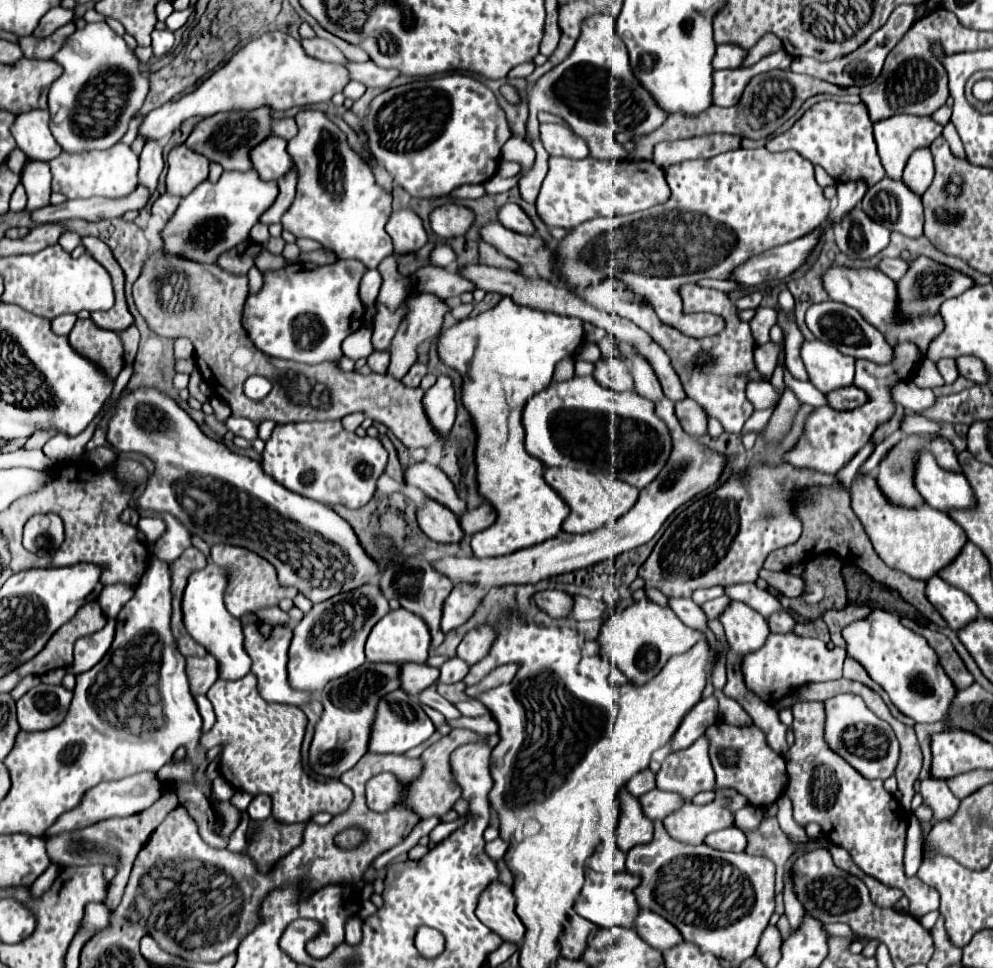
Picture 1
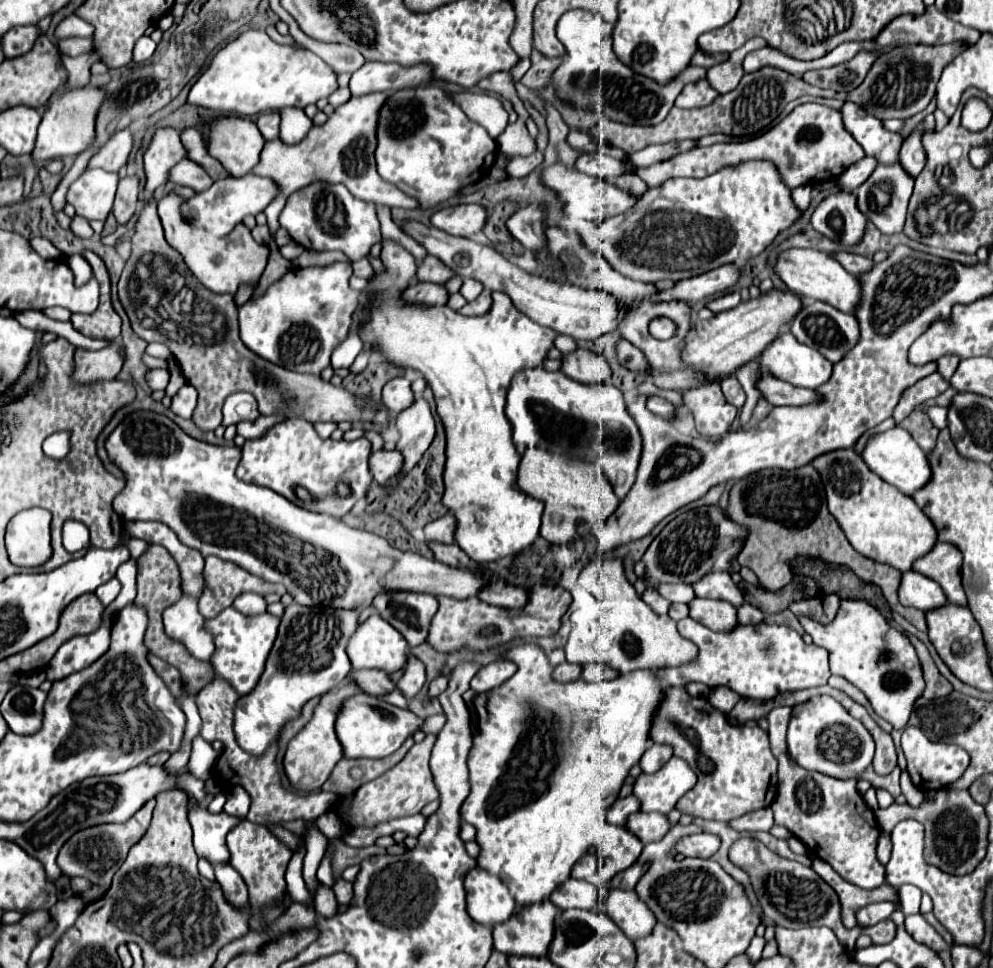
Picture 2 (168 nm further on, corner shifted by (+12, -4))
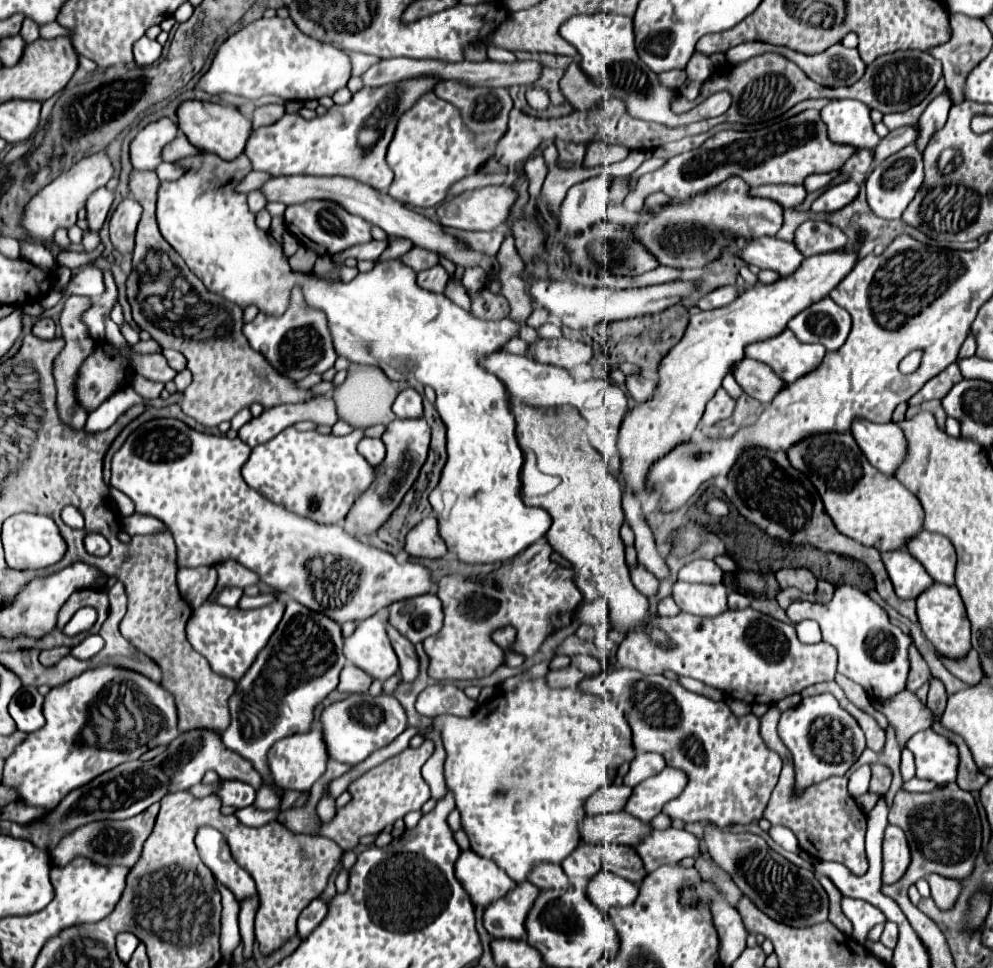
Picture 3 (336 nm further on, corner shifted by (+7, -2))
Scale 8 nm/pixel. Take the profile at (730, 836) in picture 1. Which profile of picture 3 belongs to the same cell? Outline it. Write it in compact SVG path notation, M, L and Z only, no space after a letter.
M653 829L637 845L633 845L633 849L641 857L647 873L651 873L659 865L679 863L683 857L695 857L699 851L699 839L685 829Z

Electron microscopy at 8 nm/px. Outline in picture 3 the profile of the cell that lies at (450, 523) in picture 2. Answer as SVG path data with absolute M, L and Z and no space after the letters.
M425 517L405 537L405 553L411 557L439 559L445 557L447 547L437 533L437 519Z

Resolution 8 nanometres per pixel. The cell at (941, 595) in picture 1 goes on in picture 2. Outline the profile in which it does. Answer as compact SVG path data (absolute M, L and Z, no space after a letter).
M916 571L902 573L902 583L898 589L900 603L906 607L916 607L920 611L932 611L948 603L944 591L932 579L918 575Z

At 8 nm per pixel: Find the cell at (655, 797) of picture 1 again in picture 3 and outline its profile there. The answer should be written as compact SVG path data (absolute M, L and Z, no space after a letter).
M605 785L597 789L587 801L585 801L585 813L587 815L603 815L611 811L621 811L623 801L631 795L631 789L627 785Z

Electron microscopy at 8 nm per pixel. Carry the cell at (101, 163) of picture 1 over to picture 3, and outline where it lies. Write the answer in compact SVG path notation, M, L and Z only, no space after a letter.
M101 187L99 191L95 191L89 197L89 201L87 201L87 225L89 225L89 229L87 231L97 233L101 229L101 225L107 219L111 203L113 203L113 193L105 187Z

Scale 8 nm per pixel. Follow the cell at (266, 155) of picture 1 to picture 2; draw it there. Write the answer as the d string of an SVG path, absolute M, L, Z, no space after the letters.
M218 119L208 133L210 155L214 155L232 177L244 177L260 163L266 139L250 119Z

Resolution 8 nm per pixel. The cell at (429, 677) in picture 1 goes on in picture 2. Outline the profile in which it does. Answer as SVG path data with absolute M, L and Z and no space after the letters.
M372 669L372 671L354 671L352 673L354 679L358 679L358 683L362 683L362 691L370 693L370 695L388 695L396 689L396 683L390 679L390 675L386 671L380 669Z

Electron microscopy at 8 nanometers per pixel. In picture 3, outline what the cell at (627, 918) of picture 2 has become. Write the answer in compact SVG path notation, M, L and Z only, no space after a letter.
M601 869L587 883L587 895L593 904L603 913L611 907L627 907L639 895L639 889L631 881L623 881L623 877L607 873Z

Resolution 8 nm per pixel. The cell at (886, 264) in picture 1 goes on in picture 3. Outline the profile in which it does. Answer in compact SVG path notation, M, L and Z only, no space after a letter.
M805 221L795 231L795 247L803 257L837 251L847 245L847 235L827 221Z

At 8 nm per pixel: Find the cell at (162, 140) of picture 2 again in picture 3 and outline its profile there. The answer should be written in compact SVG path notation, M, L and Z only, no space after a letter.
M167 117L145 125L131 141L131 165L135 169L155 169L161 163L163 145L167 145L167 141L173 141L177 133L177 125Z

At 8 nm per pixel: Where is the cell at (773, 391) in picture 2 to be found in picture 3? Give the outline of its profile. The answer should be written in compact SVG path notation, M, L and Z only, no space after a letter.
M747 357L737 361L731 373L735 381L739 383L739 387L749 397L761 401L763 405L769 405L775 393L779 393L779 389L785 385L783 381L779 381L779 377L775 377L775 373L771 373L771 369L767 369L767 365L747 359Z

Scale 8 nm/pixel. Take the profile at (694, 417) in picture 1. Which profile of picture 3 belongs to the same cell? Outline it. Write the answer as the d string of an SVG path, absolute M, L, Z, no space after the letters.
M627 375L627 391L631 393L631 397L637 401L637 403L643 403L647 401L651 395L653 395L653 389L655 389L655 379L647 379L645 375Z

